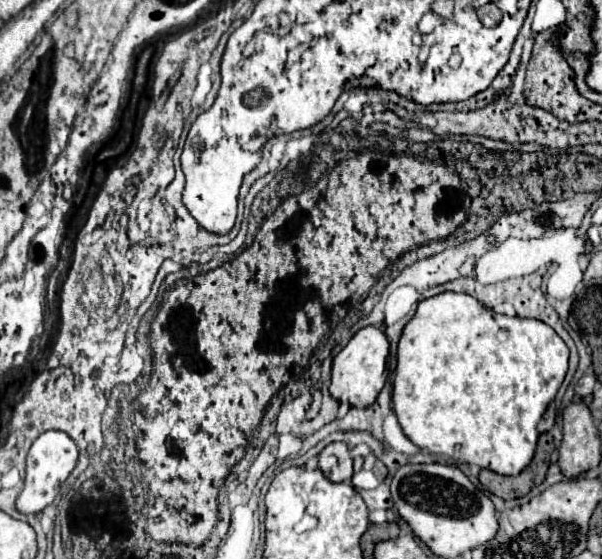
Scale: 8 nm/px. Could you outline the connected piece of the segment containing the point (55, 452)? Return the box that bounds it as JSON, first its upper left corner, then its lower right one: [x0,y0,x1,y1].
[17,431,77,515]

